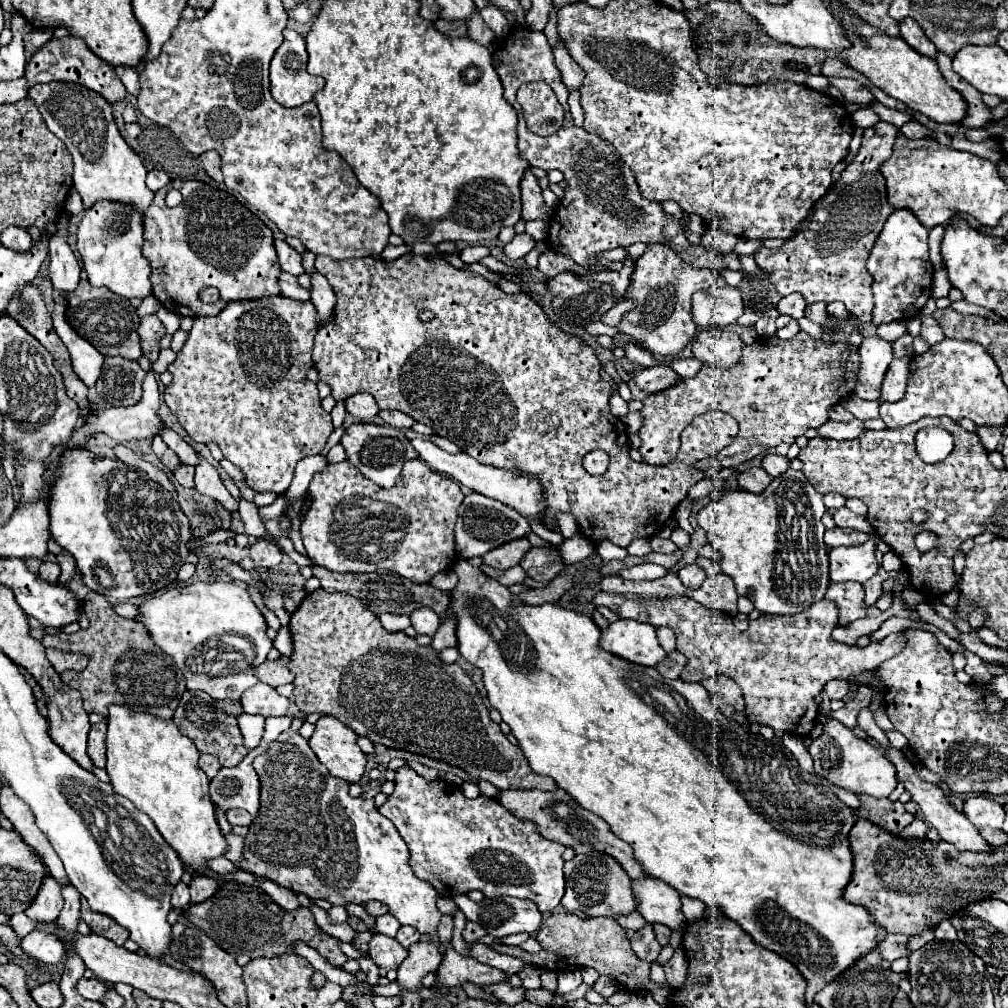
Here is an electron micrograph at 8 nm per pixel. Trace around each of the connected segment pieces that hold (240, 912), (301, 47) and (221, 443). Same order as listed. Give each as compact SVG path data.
M225 882L219 886L215 896L211 896L211 900L191 904L189 908L183 910L183 914L193 926L203 930L207 936L211 936L211 940L215 940L221 948L225 948L233 956L247 954L249 958L261 958L261 956L273 958L279 954L293 952L293 944L303 942L315 948L335 968L343 968L343 964L349 960L341 952L337 938L325 936L317 930L309 908L299 906L293 912L285 912L261 890L261 882L253 884Z
M285 28L283 30L285 42L281 44L281 48L275 52L273 60L271 60L271 96L275 98L275 102L279 102L285 108L297 108L305 102L311 102L315 92L323 88L325 80L319 76L311 76L305 66L307 66L307 50L305 50L305 38L295 32Z
M285 296L231 302L231 304L225 306L225 310L221 310L213 318L195 318L183 350L177 354L177 360L169 366L169 372L173 374L173 382L165 388L165 394L163 394L169 410L177 416L179 424L187 430L187 434L195 442L199 442L199 444L215 442L221 448L223 456L247 474L247 486L251 486L255 492L275 492L275 494L285 492L289 488L291 480L293 480L295 464L305 456L319 454L325 448L329 434L333 432L331 416L329 416L329 412L325 412L321 408L321 398L317 394L317 386L315 386L315 382L307 380L307 370L313 366L313 362L311 362L313 340L315 340L315 332L319 330L319 326L321 324L317 322L317 312L315 312L315 306L311 302L295 302L295 300L285 298Z

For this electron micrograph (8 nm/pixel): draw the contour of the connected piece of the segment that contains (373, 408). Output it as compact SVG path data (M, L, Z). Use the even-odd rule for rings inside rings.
M355 394L355 396L349 396L345 400L345 406L347 406L347 412L363 422L371 422L371 418L379 412L379 406L375 404L373 396L371 394Z

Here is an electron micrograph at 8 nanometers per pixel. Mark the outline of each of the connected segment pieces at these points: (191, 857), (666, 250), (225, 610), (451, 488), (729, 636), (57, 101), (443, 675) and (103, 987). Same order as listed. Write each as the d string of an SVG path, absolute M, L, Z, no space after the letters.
M113 704L107 712L107 774L117 794L145 812L165 842L185 864L205 870L205 860L225 854L227 842L219 830L215 808L209 798L209 778L197 766L199 750L179 732L173 720L139 714Z
M647 244L647 250L637 258L633 284L629 286L625 300L637 302L637 308L629 310L619 322L619 332L625 332L639 340L653 356L675 356L687 342L693 340L697 326L691 316L691 296L697 290L707 290L715 284L717 272L711 268L693 268L667 244Z
M193 582L175 586L157 598L149 598L139 608L143 612L139 622L151 632L153 642L175 660L189 690L203 690L213 700L239 700L247 688L257 684L253 670L267 658L273 642L267 638L265 616L249 598L247 586L235 582Z
M349 460L327 464L325 470L313 476L309 492L313 502L301 524L301 538L307 556L317 566L355 574L391 570L415 584L427 584L437 572L447 570L455 558L453 526L457 520L457 508L465 496L455 480L433 472L423 460L413 460L413 484L405 482L401 488L393 486L389 490L379 488L375 482L365 478Z
M599 592L593 604L607 606L619 614L619 618L653 624L655 628L669 626L677 636L677 650L687 656L687 664L679 674L683 682L701 682L723 674L739 684L749 724L757 722L759 726L771 726L773 730L783 730L795 736L811 734L819 714L815 696L829 680L875 670L905 646L905 640L899 634L889 634L881 644L873 642L867 648L835 642L831 632L837 626L839 610L825 598L799 614L763 614L757 620L751 620L745 632L739 632L725 612L703 608L703 604L691 598L637 600L635 596Z
M49 82L33 86L29 98L37 104L47 128L67 146L73 158L73 186L81 194L85 208L97 200L117 200L147 210L153 198L153 192L145 186L147 170L117 130L111 104L103 96L75 82Z
M323 588L307 594L307 598L301 602L301 606L291 614L291 622L289 622L289 628L291 628L291 636L293 636L293 644L295 644L295 650L291 654L291 662L289 662L289 668L291 672L295 674L295 690L293 690L293 696L295 696L295 704L299 706L299 710L303 714L313 714L313 712L319 712L319 714L327 714L327 716L335 716L337 720L341 720L345 726L349 726L355 734L359 736L365 736L369 738L373 744L383 744L383 746L389 746L389 748L397 748L397 750L407 750L407 752L415 752L419 756L427 756L427 758L435 758L435 760L441 760L441 762L447 762L449 766L457 766L461 770L465 770L473 780L487 780L491 782L495 788L499 790L507 790L507 788L513 788L513 790L527 790L527 788L539 788L539 790L555 790L557 784L553 778L549 776L541 776L541 774L535 774L529 766L527 766L527 760L521 752L519 746L511 744L507 740L507 736L501 732L499 724L495 724L491 718L489 718L489 712L479 696L479 690L477 686L473 684L473 680L463 672L463 668L455 662L455 664L445 664L439 654L431 648L431 646L419 646L415 642L415 638L409 638L405 632L387 632L379 618L363 604L363 600L357 600L355 596L349 596L345 592L325 592Z
M83 978L77 984L77 992L83 998L87 998L87 1000L101 1000L103 994L107 992L107 984L101 982L101 980L97 980L97 978L89 978L89 980Z

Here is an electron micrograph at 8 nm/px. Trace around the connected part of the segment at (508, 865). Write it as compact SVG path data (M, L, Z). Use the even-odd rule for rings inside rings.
M399 768L395 778L395 792L379 808L379 812L389 818L399 836L409 848L409 864L417 878L429 882L439 896L453 898L457 894L467 894L471 890L481 890L487 898L513 896L527 898L537 904L539 912L551 912L559 906L565 892L563 878L563 844L545 840L539 836L537 826L517 820L509 810L505 810L495 798L479 796L469 800L461 794L461 788L447 784L443 780L425 782L415 770Z

